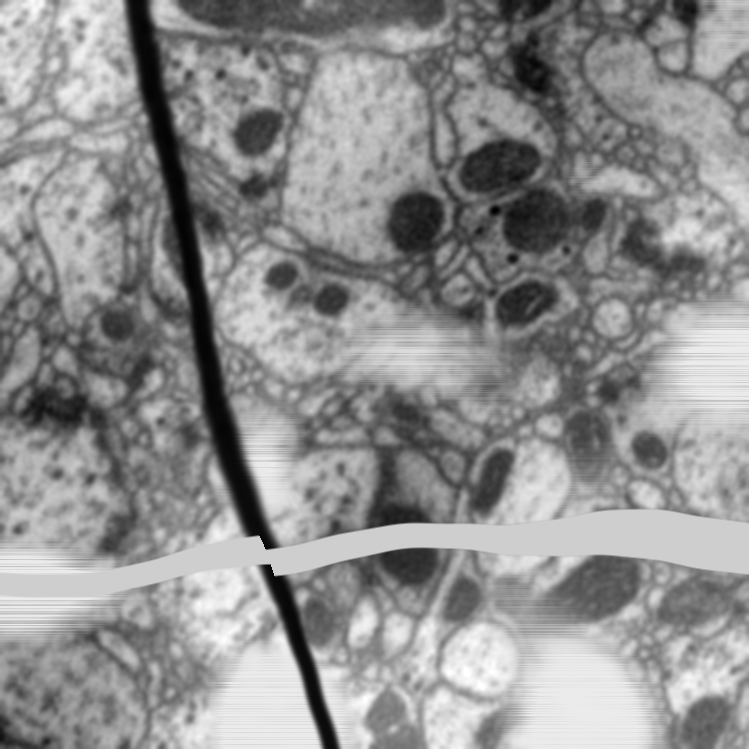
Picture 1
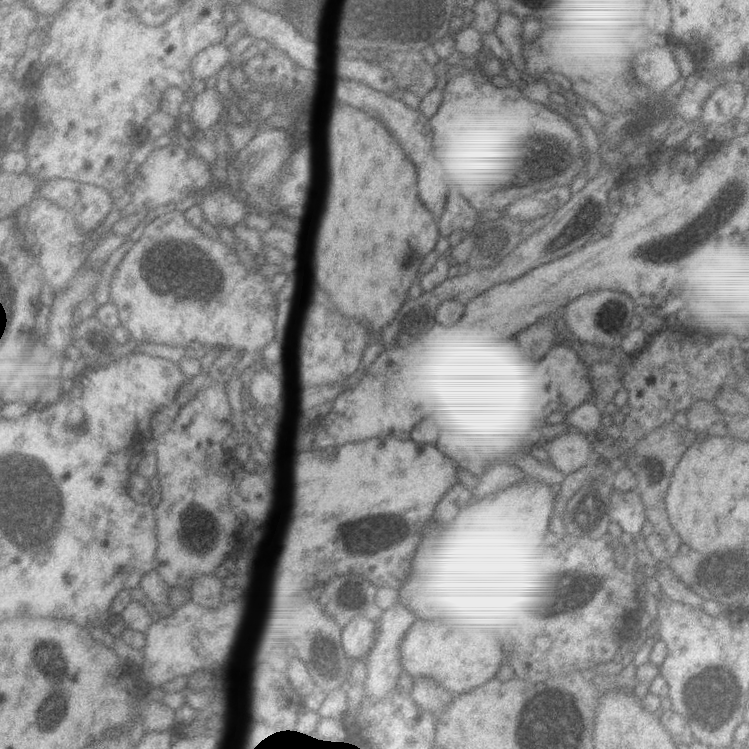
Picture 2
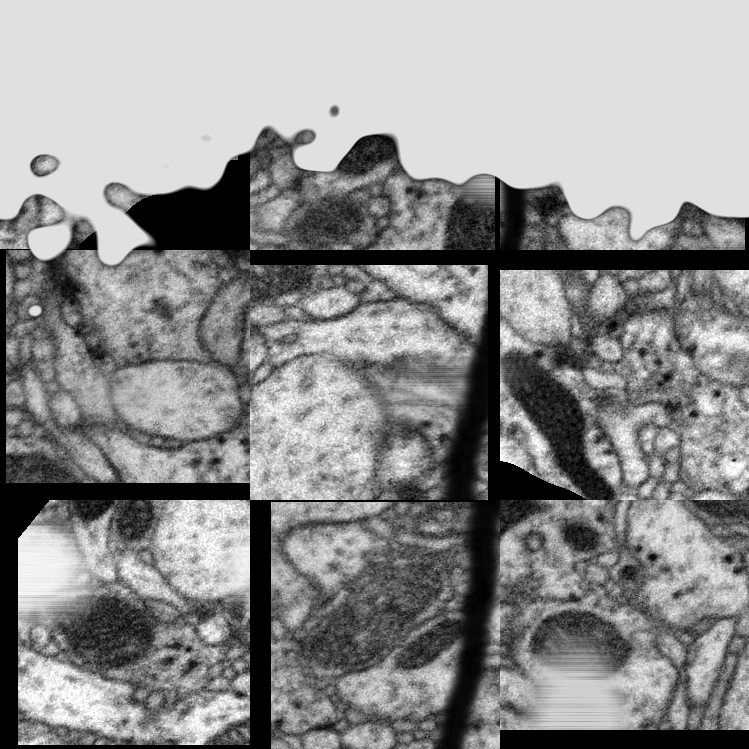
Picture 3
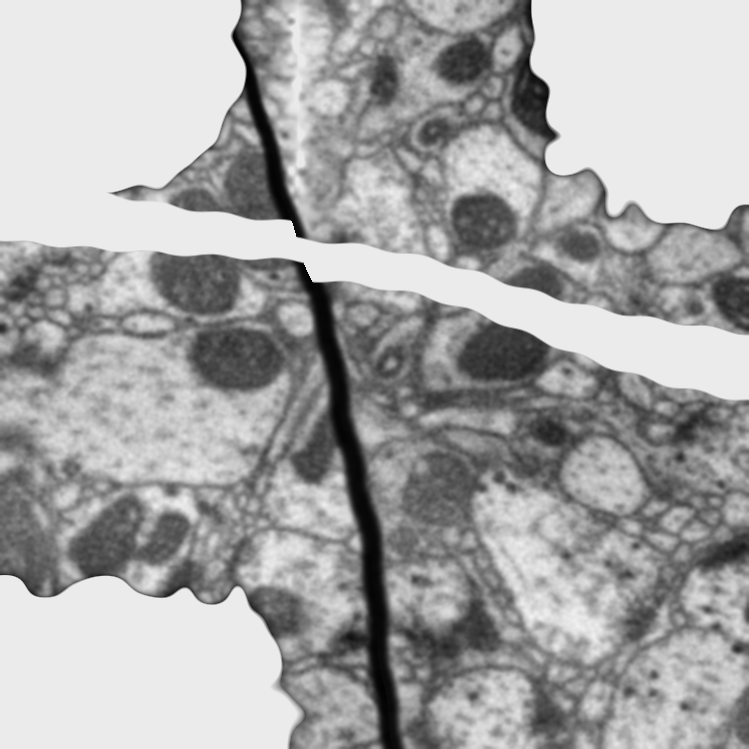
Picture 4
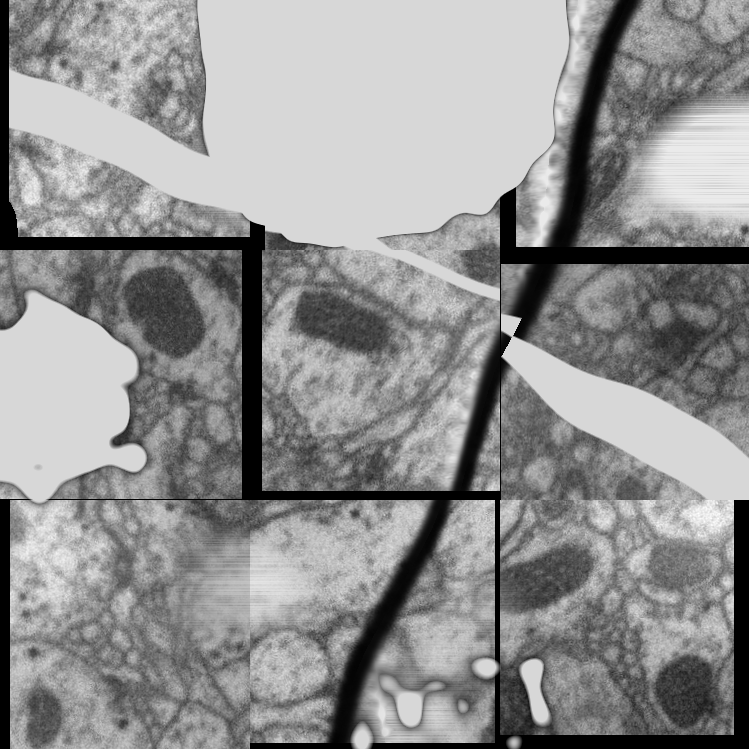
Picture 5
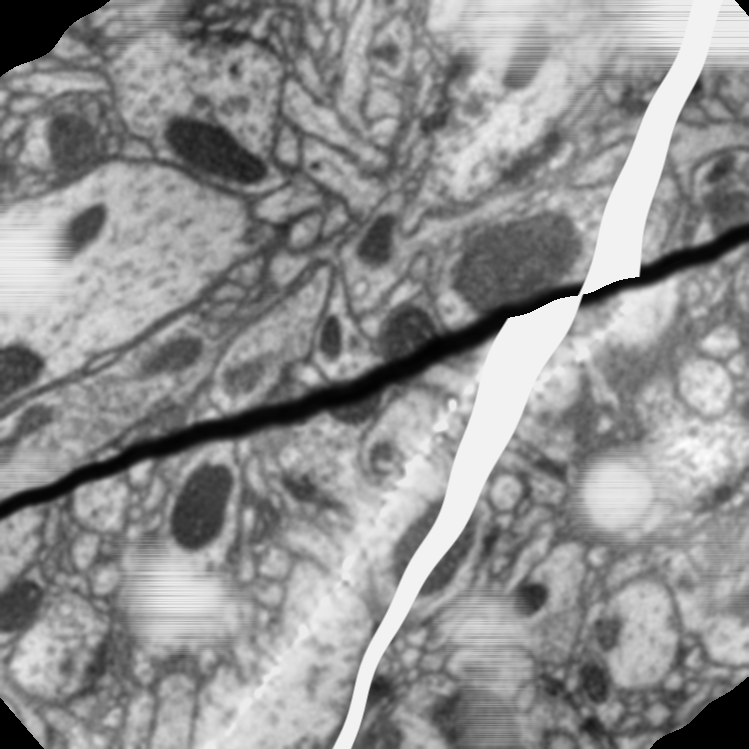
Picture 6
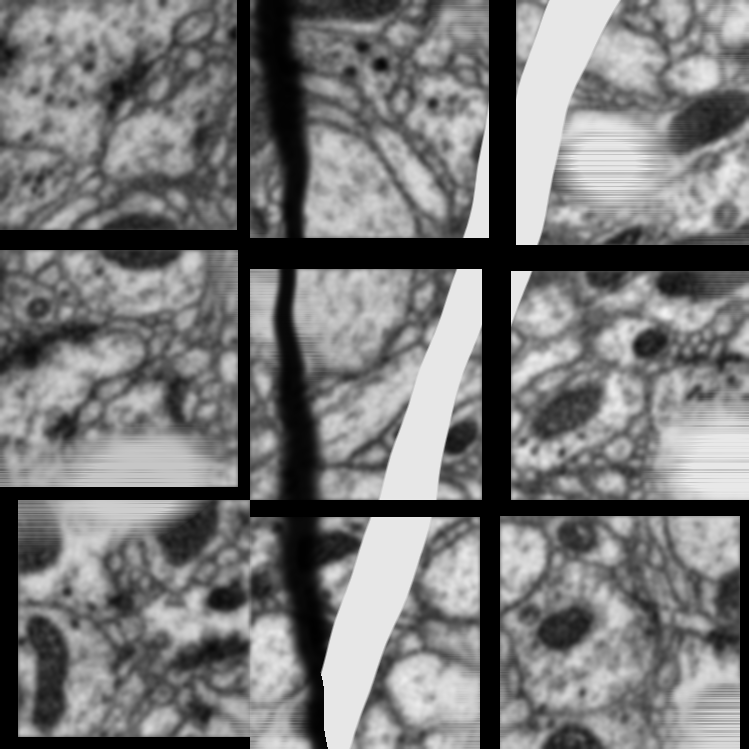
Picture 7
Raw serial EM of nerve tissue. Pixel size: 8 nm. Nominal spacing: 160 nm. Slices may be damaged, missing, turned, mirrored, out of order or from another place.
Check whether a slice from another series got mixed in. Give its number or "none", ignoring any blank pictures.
6

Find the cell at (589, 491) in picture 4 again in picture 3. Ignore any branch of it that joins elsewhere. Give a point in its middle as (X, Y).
(611, 225)

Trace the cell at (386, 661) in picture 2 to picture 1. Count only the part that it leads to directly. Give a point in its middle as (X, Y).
(397, 628)

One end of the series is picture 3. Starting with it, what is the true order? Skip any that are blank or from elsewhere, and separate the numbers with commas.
3, 7, 2, 5, 1, 4

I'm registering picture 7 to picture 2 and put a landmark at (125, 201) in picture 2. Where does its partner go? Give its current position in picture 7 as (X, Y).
(92, 168)

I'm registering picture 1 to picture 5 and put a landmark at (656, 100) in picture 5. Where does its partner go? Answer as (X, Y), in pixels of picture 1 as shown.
(635, 149)

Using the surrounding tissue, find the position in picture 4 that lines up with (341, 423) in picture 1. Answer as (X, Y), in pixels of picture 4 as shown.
(409, 394)

